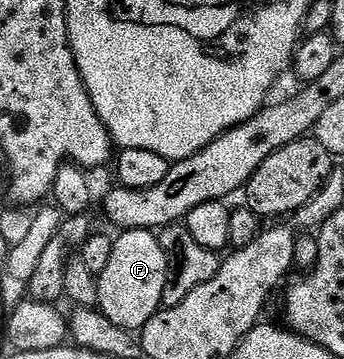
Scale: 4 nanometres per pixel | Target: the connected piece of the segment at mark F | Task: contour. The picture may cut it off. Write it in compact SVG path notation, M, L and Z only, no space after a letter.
M153 230L122 231L115 238L112 249L112 261L98 275L97 310L112 321L135 333L141 332L152 316L162 307L162 298L166 288L166 277L170 266L162 248L161 238Z

